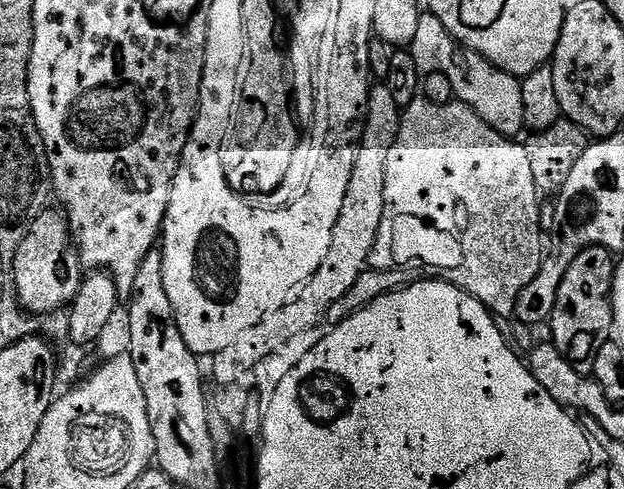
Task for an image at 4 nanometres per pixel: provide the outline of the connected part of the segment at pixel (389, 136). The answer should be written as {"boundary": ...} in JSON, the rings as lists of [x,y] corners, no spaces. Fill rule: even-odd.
{"boundary":[[[385,84],[370,87],[370,99],[366,105],[366,131],[362,134],[362,145],[358,148],[356,164],[352,168],[352,180],[348,180],[348,192],[344,192],[344,208],[340,208],[340,220],[332,232],[332,244],[328,256],[320,268],[296,297],[284,308],[272,312],[260,324],[244,332],[233,335],[228,344],[218,354],[213,355],[214,378],[222,388],[237,386],[242,378],[249,375],[265,358],[269,358],[290,336],[310,328],[325,319],[328,308],[356,284],[356,280],[367,269],[370,253],[380,232],[380,220],[384,216],[384,176],[388,164],[388,152],[398,135],[402,123],[402,110],[392,98]],[[242,378],[242,379],[241,379]]]}

